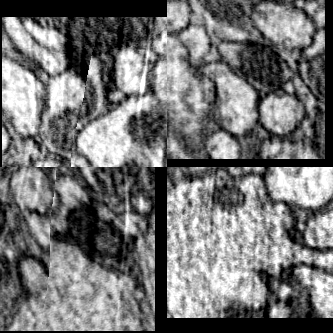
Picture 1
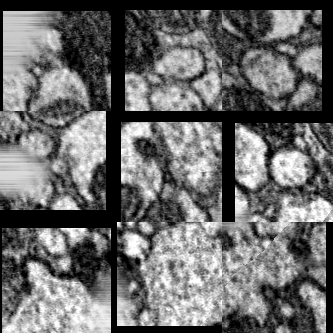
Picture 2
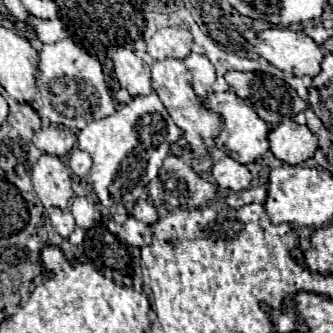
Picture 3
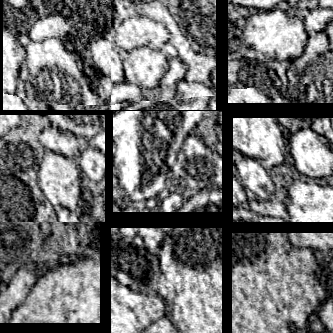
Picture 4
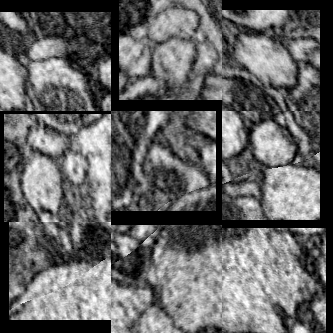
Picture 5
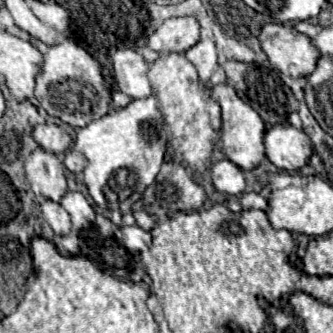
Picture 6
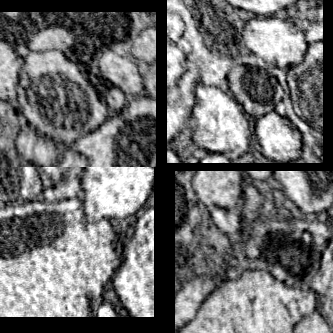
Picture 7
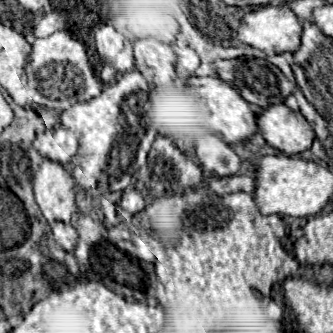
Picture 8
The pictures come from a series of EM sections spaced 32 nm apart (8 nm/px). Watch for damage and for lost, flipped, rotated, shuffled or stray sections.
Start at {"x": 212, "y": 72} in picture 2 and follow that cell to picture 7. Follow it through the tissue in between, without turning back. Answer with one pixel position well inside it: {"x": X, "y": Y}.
{"x": 124, "y": 156}

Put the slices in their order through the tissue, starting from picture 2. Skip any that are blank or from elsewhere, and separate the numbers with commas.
2, 6, 1, 3, 8, 5, 4, 7

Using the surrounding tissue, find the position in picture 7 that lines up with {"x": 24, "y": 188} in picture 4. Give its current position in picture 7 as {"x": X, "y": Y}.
{"x": 179, "y": 189}

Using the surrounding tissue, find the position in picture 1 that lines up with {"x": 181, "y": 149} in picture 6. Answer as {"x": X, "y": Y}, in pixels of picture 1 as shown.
{"x": 172, "y": 122}

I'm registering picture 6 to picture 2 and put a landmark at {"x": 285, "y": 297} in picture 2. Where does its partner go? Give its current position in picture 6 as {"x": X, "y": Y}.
{"x": 278, "y": 307}

